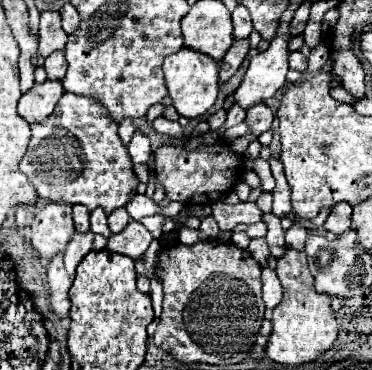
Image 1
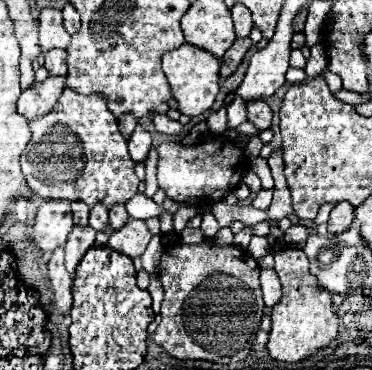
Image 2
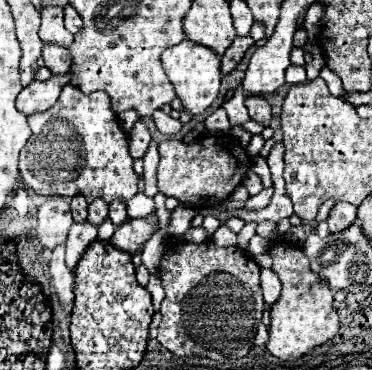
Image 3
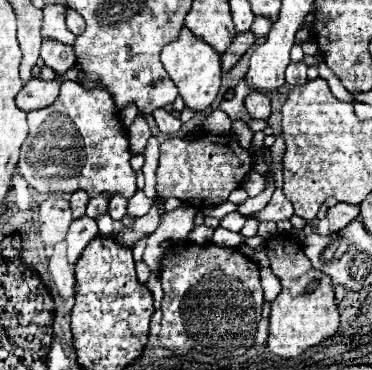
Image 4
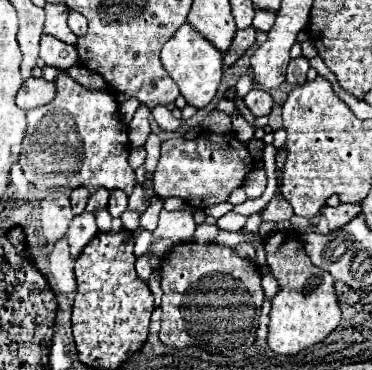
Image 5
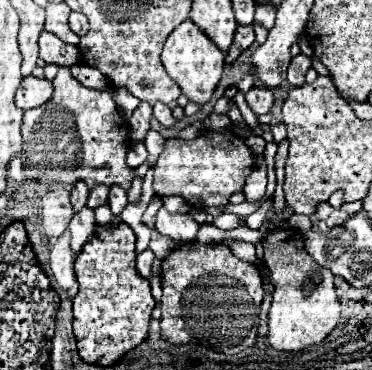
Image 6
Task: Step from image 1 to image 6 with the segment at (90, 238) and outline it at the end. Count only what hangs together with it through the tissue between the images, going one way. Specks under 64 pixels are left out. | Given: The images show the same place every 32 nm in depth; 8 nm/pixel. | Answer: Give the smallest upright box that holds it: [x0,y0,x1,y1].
[68,206,96,252]

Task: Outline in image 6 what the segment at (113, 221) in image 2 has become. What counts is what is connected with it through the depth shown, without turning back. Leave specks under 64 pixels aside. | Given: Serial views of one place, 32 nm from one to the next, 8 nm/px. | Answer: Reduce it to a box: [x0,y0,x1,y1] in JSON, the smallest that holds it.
[108,184,128,216]

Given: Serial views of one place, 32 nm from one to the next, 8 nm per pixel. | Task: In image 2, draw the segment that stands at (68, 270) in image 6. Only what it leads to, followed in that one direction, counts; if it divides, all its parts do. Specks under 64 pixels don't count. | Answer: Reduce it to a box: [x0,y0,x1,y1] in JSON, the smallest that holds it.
[48,248,74,312]

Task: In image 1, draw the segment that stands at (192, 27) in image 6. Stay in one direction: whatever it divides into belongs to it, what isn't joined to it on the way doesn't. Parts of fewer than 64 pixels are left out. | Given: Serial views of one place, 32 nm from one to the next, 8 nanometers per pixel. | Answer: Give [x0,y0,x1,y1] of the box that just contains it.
[162,46,218,118]

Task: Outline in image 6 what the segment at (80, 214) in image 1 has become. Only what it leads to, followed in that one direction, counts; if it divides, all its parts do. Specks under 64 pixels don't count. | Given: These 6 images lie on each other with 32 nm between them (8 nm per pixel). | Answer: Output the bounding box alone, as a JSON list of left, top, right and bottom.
[72,180,88,212]

